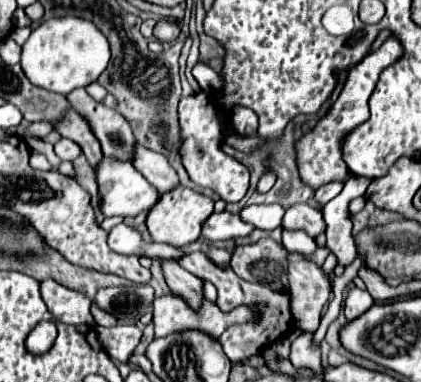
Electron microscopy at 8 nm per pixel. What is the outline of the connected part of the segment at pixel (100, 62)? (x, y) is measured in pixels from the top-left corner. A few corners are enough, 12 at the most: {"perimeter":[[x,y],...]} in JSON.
{"perimeter":[[51,18],[21,52],[25,76],[57,94],[89,86],[109,60],[93,22]]}

